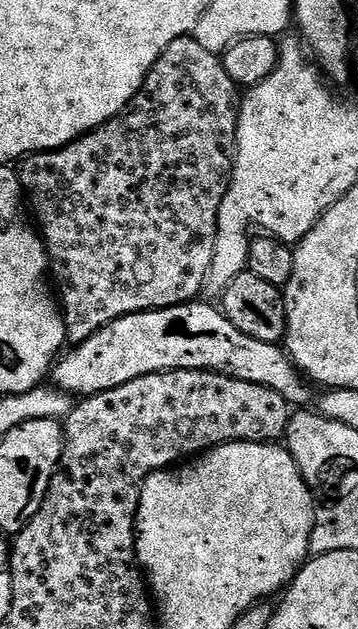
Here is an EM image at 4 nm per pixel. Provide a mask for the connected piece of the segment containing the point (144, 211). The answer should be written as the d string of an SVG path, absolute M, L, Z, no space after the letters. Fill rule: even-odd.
M167 47L167 51L163 51L163 55L159 55L159 59L151 67L140 91L133 96L122 113L115 114L110 121L86 133L84 137L78 137L70 145L64 145L61 149L50 149L47 153L31 153L20 162L21 187L31 206L32 216L39 226L45 249L49 252L51 277L55 282L65 319L65 336L70 342L86 341L104 325L110 325L120 317L132 313L146 313L152 309L186 305L188 301L202 296L201 293L209 280L211 263L215 259L219 207L223 203L223 195L227 195L229 190L229 176L233 173L236 151L237 131L195 131L195 103L189 103L189 87L173 87L173 49Z

